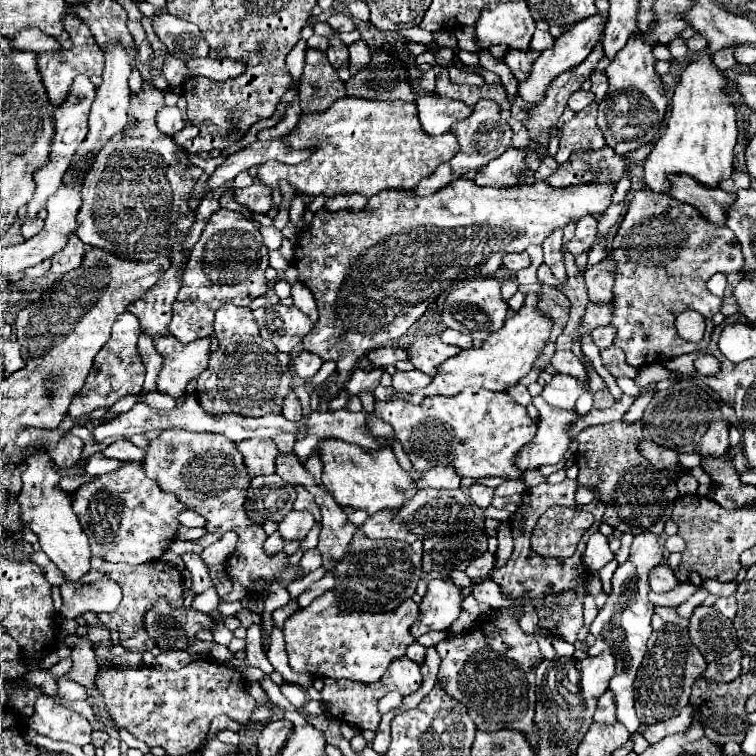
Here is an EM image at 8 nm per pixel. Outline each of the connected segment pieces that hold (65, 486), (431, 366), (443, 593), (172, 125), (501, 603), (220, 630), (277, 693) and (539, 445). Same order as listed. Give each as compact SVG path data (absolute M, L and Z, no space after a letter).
M82 473L82 475L78 475L78 477L62 477L60 483L58 483L58 487L60 487L62 491L66 491L66 493L74 493L78 487L82 487L84 483L88 483L88 481L92 481L92 479L94 479L94 477L88 475L88 473Z
M420 337L408 347L408 359L414 363L418 371L424 371L430 377L438 375L438 365L442 365L446 359L456 357L462 349L454 345L446 345L440 341L440 337Z
M450 577L432 579L428 583L428 591L420 603L420 615L410 627L410 635L414 641L428 631L446 631L452 621L462 611L462 587L458 587Z
M164 107L160 113L158 113L158 129L166 135L174 135L176 131L180 131L184 125L178 127L178 121L176 121L176 107Z
M490 579L474 585L472 595L474 595L474 599L476 599L478 603L486 603L486 605L490 605L492 609L508 607L508 601L506 601L506 597L502 595L500 587L498 587L494 581L490 581Z
M212 611L210 615L212 615L212 617L216 619L216 623L218 623L218 627L212 631L214 641L216 641L216 643L220 643L220 645L228 645L228 643L230 643L230 639L232 639L232 631L228 631L228 629L224 627L222 619L218 617L218 611Z
M268 675L260 681L260 685L262 685L262 689L268 693L268 697L270 697L270 701L272 701L272 703L280 705L282 709L290 709L290 711L294 709L294 707L292 707L292 703L282 695L280 687L278 687L278 685L276 685Z
M534 397L532 401L540 413L540 427L530 447L518 455L518 467L522 467L522 471L562 461L572 443L572 423L582 417L576 409L550 407L542 397Z

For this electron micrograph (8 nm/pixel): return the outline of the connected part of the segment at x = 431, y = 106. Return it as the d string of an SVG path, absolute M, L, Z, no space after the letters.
M436 93L418 97L416 107L418 107L420 123L426 129L426 133L430 133L430 135L446 133L452 127L452 123L466 119L472 113L470 105L456 101L456 99L440 97Z

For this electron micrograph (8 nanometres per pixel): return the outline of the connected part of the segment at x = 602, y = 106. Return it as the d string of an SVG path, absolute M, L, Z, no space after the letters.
M630 35L624 49L618 51L606 69L610 87L602 103L598 103L598 127L604 133L606 143L624 155L652 143L664 125L668 99L662 79L654 71L654 63L656 59L652 55L652 45L636 35Z

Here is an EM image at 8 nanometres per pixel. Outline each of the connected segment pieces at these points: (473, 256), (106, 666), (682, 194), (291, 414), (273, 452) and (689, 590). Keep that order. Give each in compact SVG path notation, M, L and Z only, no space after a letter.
M460 177L426 197L404 189L390 189L370 197L362 211L316 211L310 229L300 231L296 239L294 263L298 281L312 291L320 313L318 323L304 337L302 345L322 359L334 359L340 371L328 395L338 395L360 359L372 349L400 339L446 289L458 281L492 277L508 253L520 253L528 245L542 245L550 231L582 215L600 215L610 205L612 193L614 185L606 183L556 189L544 181L536 181L534 185L494 189L478 187L474 181Z
M112 643L94 645L94 653L98 661L96 689L112 719L148 747L164 747L168 755L194 753L204 743L216 715L228 715L238 723L248 723L256 707L256 701L246 693L240 671L226 663L192 661L178 671L150 667L122 669L110 663L114 661Z
M668 175L670 181L670 197L680 199L684 203L694 205L708 221L724 223L726 221L726 207L734 201L732 193L722 191L720 187L706 187L692 179L690 175Z
M290 391L290 395L286 395L282 415L290 421L300 421L302 419L302 405L300 405L300 399L296 397L294 391Z
M246 439L238 443L238 449L244 455L244 463L248 467L250 477L274 473L278 449L272 439Z
M684 581L684 583L678 583L678 587L674 587L672 591L666 591L666 593L650 593L650 601L654 605L662 605L662 607L676 607L680 603L684 603L688 597L692 597L694 593L698 591L698 587L690 581Z

